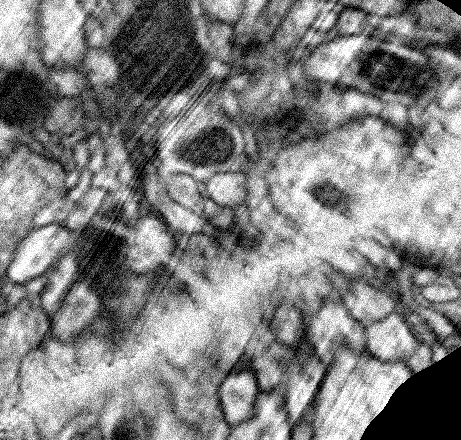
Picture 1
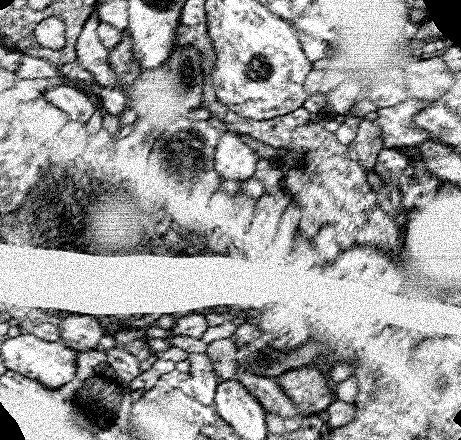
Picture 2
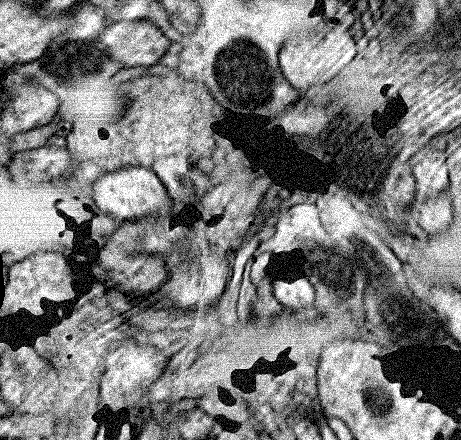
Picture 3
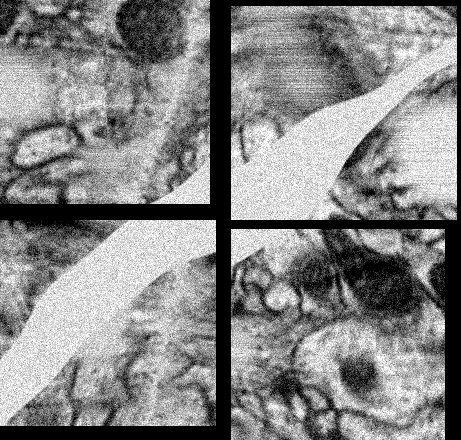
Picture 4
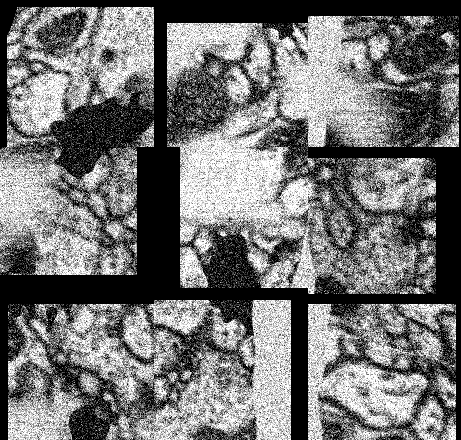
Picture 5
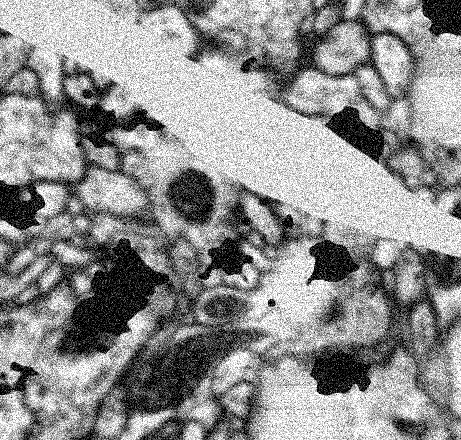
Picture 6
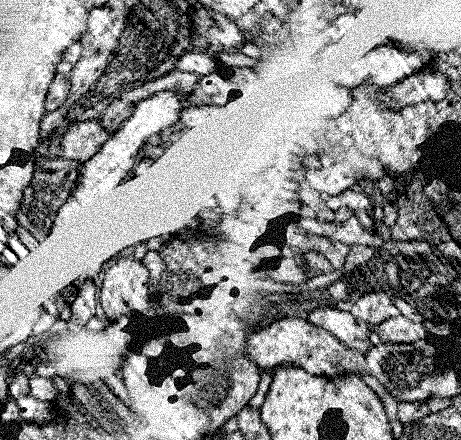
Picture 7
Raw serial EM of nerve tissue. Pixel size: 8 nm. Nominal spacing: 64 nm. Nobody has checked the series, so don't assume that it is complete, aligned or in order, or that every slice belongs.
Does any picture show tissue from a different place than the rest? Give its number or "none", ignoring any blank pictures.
7

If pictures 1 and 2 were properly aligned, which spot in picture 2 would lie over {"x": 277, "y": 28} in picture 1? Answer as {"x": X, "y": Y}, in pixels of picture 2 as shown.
{"x": 97, "y": 81}

